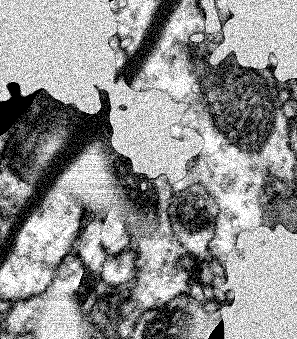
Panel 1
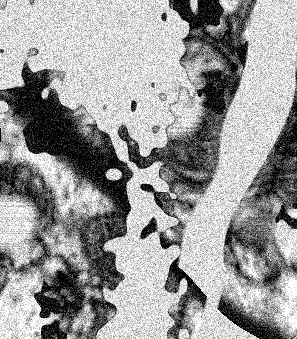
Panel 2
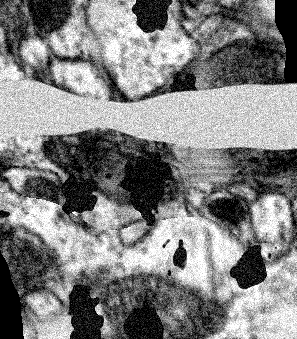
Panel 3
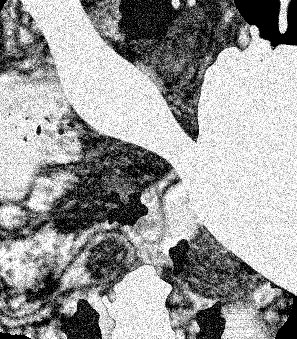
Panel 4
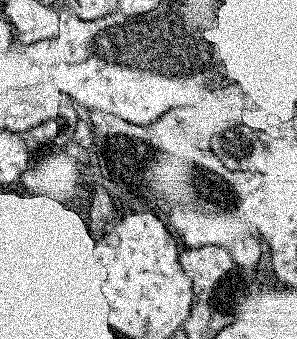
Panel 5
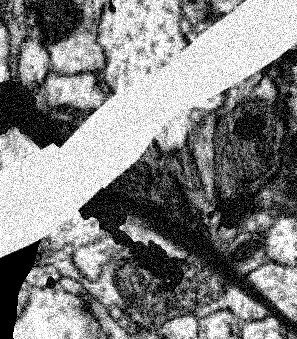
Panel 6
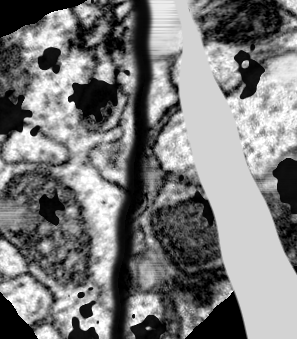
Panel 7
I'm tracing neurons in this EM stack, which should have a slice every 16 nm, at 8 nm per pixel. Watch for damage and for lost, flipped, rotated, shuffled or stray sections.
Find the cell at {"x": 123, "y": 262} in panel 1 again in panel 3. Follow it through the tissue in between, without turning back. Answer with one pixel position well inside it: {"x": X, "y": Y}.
{"x": 35, "y": 52}

